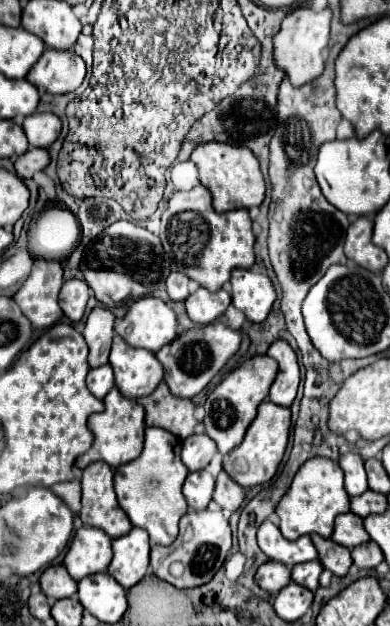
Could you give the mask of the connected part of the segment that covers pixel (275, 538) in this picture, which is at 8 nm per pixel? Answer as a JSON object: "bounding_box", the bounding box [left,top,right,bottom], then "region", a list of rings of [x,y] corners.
{"bounding_box":[257,521,317,567],"region":[[[263,521],[257,531],[257,543],[259,549],[273,561],[283,563],[285,567],[293,567],[297,563],[307,563],[317,559],[317,551],[311,543],[309,535],[303,535],[295,541],[283,539],[279,527],[273,521]]]}

